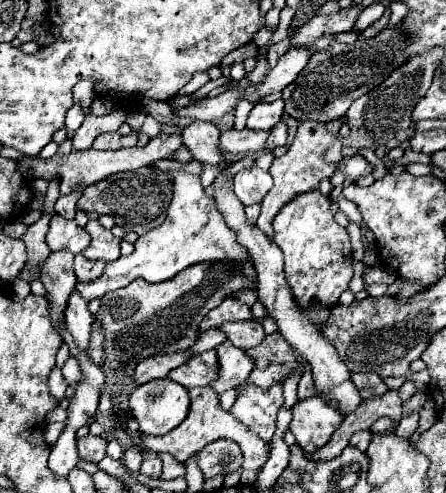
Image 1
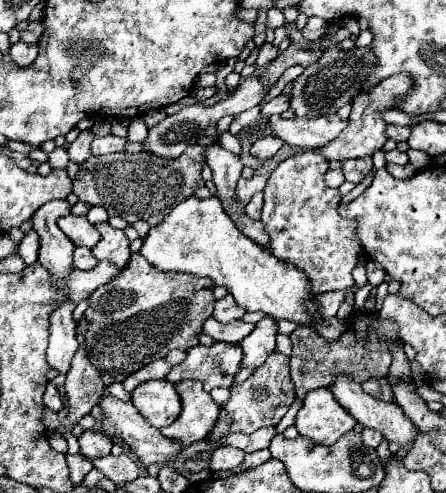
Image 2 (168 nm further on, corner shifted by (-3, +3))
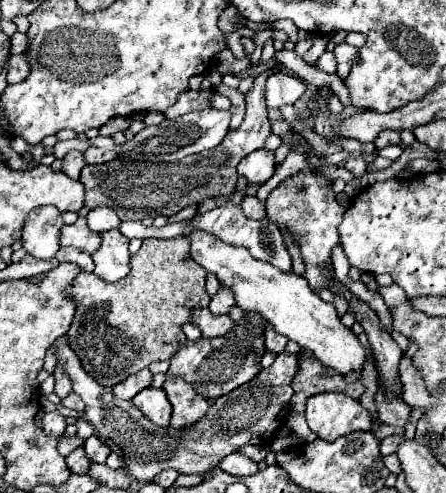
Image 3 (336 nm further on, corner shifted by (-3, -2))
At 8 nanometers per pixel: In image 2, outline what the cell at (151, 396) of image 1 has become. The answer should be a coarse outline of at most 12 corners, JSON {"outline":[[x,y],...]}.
{"outline":[[154,379],[132,391],[132,403],[156,429],[182,409],[176,385]]}

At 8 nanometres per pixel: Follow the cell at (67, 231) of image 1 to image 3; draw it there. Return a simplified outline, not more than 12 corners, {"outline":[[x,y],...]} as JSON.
{"outline":[[86,218],[62,226],[60,246],[86,254],[100,248],[100,234],[86,226]]}

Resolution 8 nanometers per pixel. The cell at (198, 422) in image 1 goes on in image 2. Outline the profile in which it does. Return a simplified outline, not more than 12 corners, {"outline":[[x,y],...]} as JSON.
{"outline":[[180,381],[182,413],[160,433],[186,449],[212,431],[218,405],[200,381]]}

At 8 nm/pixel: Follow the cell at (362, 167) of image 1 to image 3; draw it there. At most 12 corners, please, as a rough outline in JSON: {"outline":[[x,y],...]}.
{"outline":[[348,156],[344,166],[354,172],[356,178],[368,168],[362,158]]}

